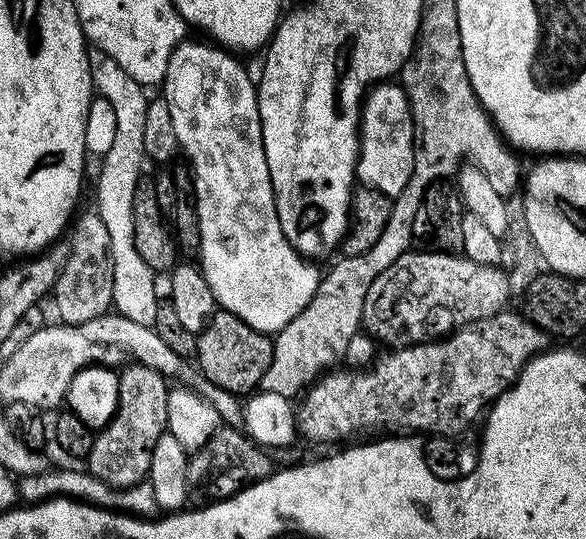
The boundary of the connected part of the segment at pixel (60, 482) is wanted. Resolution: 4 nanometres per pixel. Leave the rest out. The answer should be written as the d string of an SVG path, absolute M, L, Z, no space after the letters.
M52 468L39 472L37 476L21 477L17 481L18 500L31 505L51 498L71 498L93 504L95 507L111 508L114 511L143 518L155 517L159 511L155 498L155 488L148 480L134 485L133 488L117 488L116 486L108 486L108 482L94 477L88 470L77 472L74 468Z

